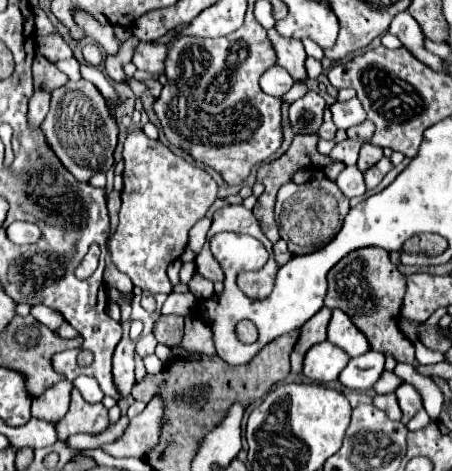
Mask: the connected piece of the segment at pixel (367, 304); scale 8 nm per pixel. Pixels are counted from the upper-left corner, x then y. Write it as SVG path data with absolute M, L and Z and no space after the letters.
M363 247L351 251L349 255L345 255L345 259L341 259L341 263L331 267L327 279L329 291L325 305L329 309L341 309L343 313L347 313L351 321L365 333L373 351L391 353L397 361L415 361L415 347L397 325L405 296L405 275L391 263L385 249Z

